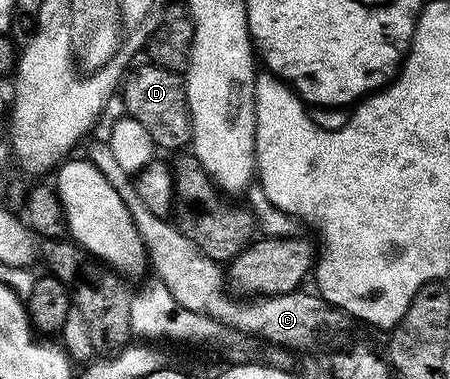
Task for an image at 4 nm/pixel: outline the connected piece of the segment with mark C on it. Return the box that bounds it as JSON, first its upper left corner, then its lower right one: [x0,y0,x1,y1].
[86,140,340,351]

